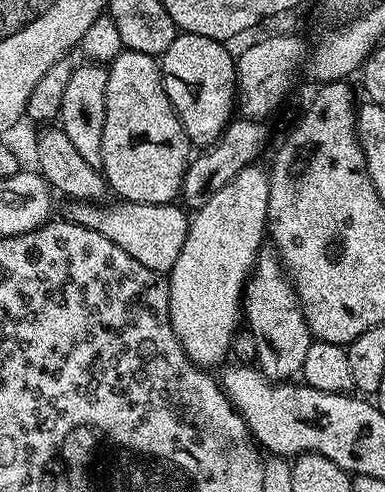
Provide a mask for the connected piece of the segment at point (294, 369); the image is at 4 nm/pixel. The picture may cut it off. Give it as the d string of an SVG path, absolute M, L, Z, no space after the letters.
M260 252L255 259L255 268L243 288L241 313L255 340L259 372L269 381L287 383L302 374L305 354L309 352L313 338L291 278L287 276L278 256L267 252Z

